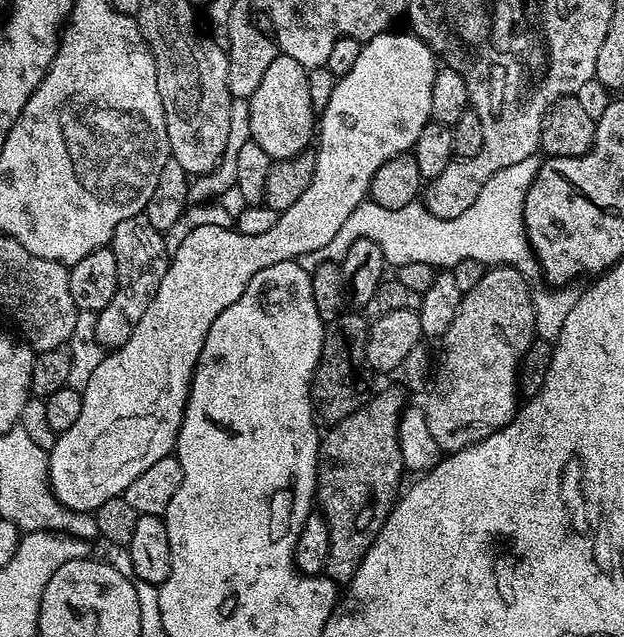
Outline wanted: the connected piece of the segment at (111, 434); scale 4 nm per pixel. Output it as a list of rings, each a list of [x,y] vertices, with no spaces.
[[[390,31],[381,33],[378,37],[369,38],[361,46],[359,60],[355,62],[355,67],[351,67],[351,71],[347,71],[347,75],[336,78],[336,85],[334,91],[331,92],[330,102],[327,103],[326,109],[319,113],[319,132],[315,137],[315,152],[317,154],[315,175],[311,179],[307,191],[303,191],[303,195],[299,195],[299,199],[295,199],[295,203],[291,203],[291,207],[280,210],[278,221],[273,227],[268,228],[261,235],[243,234],[233,227],[197,227],[191,231],[191,235],[187,235],[187,239],[183,239],[179,249],[172,253],[167,271],[163,275],[163,283],[159,283],[159,291],[155,291],[155,299],[151,299],[151,307],[147,307],[143,319],[139,319],[139,323],[135,323],[135,331],[131,331],[131,339],[127,339],[127,343],[123,343],[118,349],[104,354],[102,361],[95,368],[95,373],[91,376],[90,382],[87,383],[84,392],[82,392],[81,398],[85,406],[83,411],[79,411],[79,419],[75,419],[74,425],[66,433],[62,433],[56,438],[53,449],[48,452],[49,486],[53,490],[55,499],[63,507],[75,512],[93,513],[100,505],[107,503],[107,499],[122,496],[125,489],[131,487],[131,483],[135,483],[135,479],[139,479],[139,475],[143,475],[143,471],[147,471],[147,467],[151,467],[151,463],[159,463],[159,459],[170,456],[174,452],[177,433],[181,430],[183,423],[185,404],[189,398],[189,385],[193,381],[193,372],[197,366],[199,351],[203,351],[207,331],[211,331],[211,323],[215,323],[215,319],[219,319],[219,315],[223,311],[227,311],[227,307],[231,307],[231,303],[235,303],[235,299],[239,299],[239,295],[243,295],[247,283],[251,283],[251,279],[255,279],[255,275],[259,271],[263,271],[263,267],[271,267],[280,261],[297,261],[311,251],[319,251],[323,247],[327,247],[327,243],[331,243],[331,239],[335,239],[339,227],[343,227],[347,215],[351,215],[351,211],[355,211],[355,207],[359,207],[359,203],[368,198],[369,184],[375,175],[375,171],[379,171],[379,167],[383,167],[383,163],[387,163],[387,159],[412,150],[415,139],[419,139],[419,131],[423,131],[423,127],[433,116],[431,91],[439,72],[439,58],[434,53],[433,48],[421,40],[416,33],[412,31],[397,32]]]

